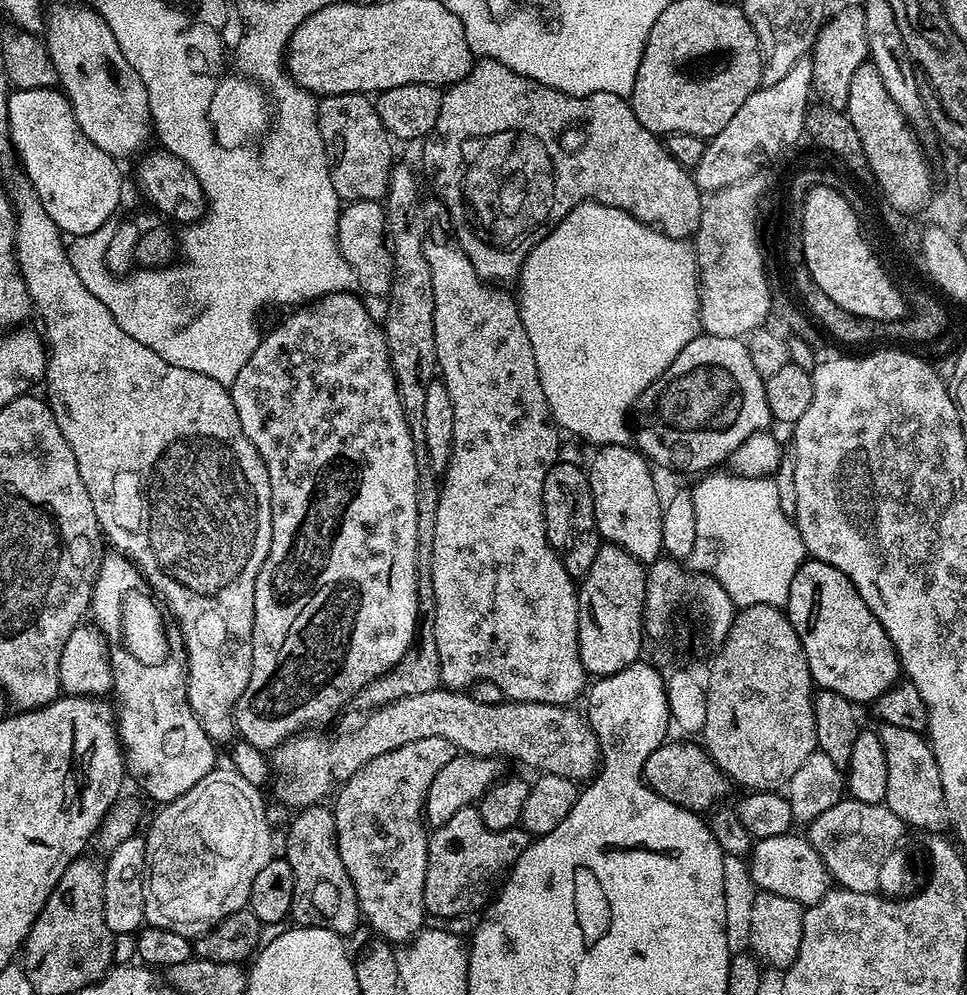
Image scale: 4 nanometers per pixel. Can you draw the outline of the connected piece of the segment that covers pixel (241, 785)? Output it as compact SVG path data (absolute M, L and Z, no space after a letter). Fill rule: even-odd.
M217 766L182 798L159 809L146 831L148 841L148 880L144 884L144 923L149 928L170 930L189 938L204 936L230 914L248 908L250 886L266 862L274 859L272 828L264 813L261 789L246 782L231 766Z

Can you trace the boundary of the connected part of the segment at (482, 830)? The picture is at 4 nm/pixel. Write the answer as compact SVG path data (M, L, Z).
M479 807L458 810L450 822L435 829L428 837L425 909L436 916L468 916L471 912L487 909L529 843L530 836L523 827L501 832L490 830L486 822L482 822Z

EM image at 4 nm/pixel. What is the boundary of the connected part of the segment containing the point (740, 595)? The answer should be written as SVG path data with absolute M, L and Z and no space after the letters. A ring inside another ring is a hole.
M724 470L713 471L697 479L700 481L692 488L697 541L694 542L693 552L686 559L687 567L693 573L704 573L720 582L737 609L750 606L784 608L788 603L790 582L794 582L794 574L798 574L806 559L800 531L793 518L787 517L779 509L777 487L772 478L742 477L720 471Z

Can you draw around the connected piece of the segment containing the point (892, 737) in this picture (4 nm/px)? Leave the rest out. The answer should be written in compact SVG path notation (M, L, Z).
M880 724L878 731L886 750L886 798L884 803L909 829L921 828L924 834L940 834L949 827L946 798L942 790L942 774L938 774L938 762L932 753L932 745L921 733L902 730L902 726Z

